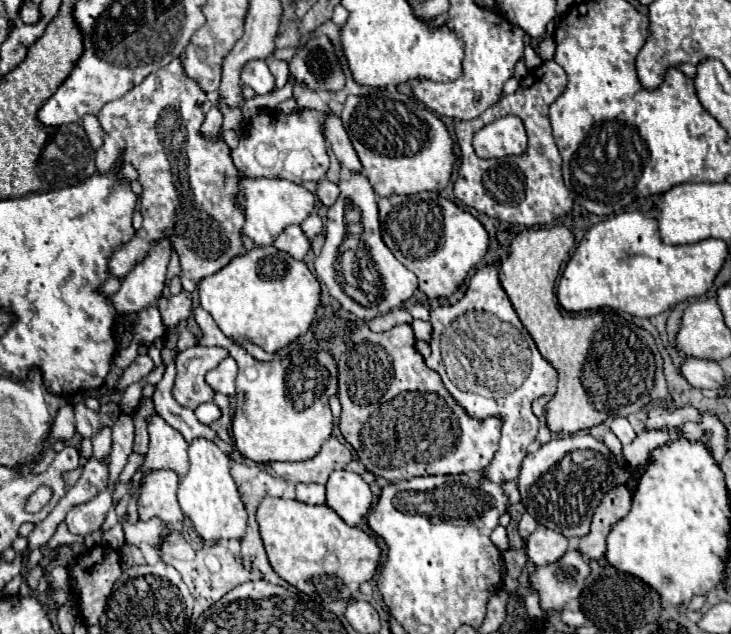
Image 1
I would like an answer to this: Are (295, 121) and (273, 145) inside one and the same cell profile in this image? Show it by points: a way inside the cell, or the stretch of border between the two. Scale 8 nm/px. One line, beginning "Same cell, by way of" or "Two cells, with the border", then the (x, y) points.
Same cell, by way of (287, 132), (275, 138)

